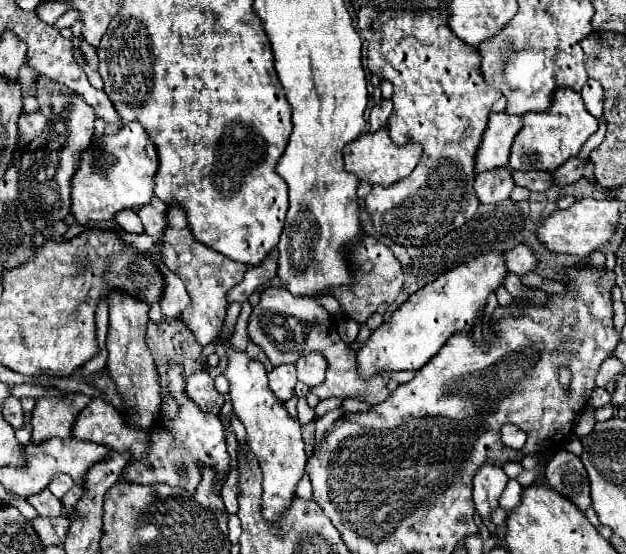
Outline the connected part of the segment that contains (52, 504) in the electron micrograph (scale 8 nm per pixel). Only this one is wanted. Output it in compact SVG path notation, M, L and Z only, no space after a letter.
M47 488L41 490L39 494L29 496L27 502L37 510L39 516L53 518L53 516L61 516L61 514L63 514L63 506L61 506L61 502L59 502Z

